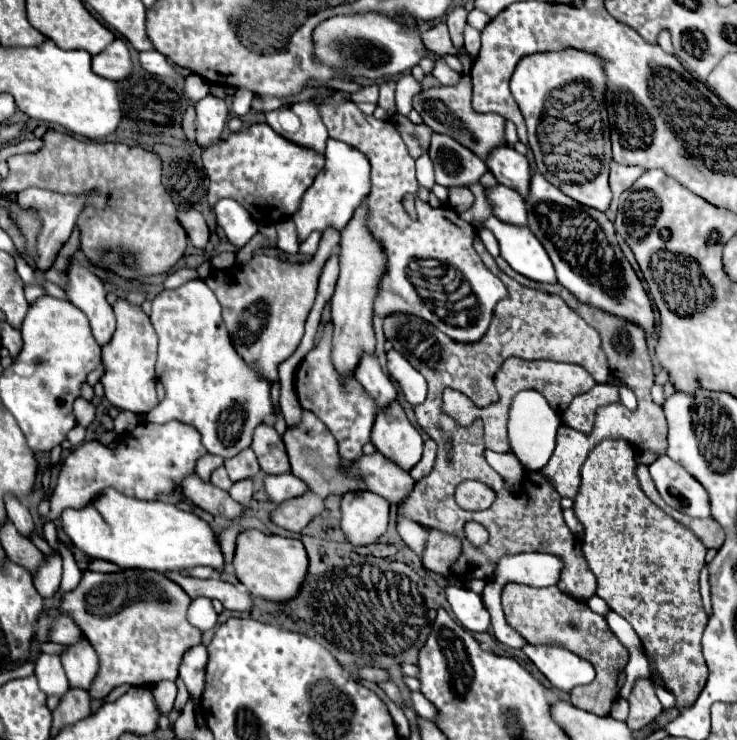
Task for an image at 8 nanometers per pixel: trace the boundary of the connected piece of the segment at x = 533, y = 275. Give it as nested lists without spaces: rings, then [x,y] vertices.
[[[496,216],[488,218],[482,226],[494,232],[494,236],[500,242],[502,258],[516,272],[534,282],[546,282],[546,284],[558,282],[550,256],[546,254],[540,240],[528,228],[504,224]]]

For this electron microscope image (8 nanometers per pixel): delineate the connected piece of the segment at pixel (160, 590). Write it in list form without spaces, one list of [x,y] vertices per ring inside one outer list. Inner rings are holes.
[[[126,568],[112,574],[102,572],[84,572],[80,584],[76,590],[68,592],[62,600],[60,610],[70,612],[76,624],[80,624],[84,636],[96,650],[100,658],[100,672],[90,688],[92,698],[104,698],[110,690],[114,690],[120,684],[132,684],[132,686],[154,686],[160,680],[176,680],[178,678],[178,666],[180,656],[202,642],[202,632],[194,628],[188,618],[188,606],[190,606],[188,594],[172,582],[166,574],[156,570],[136,570]]]

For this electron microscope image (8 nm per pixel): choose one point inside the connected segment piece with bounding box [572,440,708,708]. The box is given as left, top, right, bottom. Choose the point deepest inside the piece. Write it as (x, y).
(647, 566)

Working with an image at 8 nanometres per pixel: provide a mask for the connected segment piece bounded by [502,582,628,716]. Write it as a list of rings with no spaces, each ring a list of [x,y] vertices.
[[[510,582],[502,590],[502,606],[508,624],[516,628],[530,644],[556,644],[568,648],[570,652],[576,652],[580,658],[586,658],[594,666],[596,670],[594,682],[588,686],[578,686],[570,694],[572,704],[596,716],[608,716],[626,680],[624,666],[628,664],[628,650],[612,634],[606,618],[592,612],[586,606],[586,602],[566,596],[556,586],[532,588],[526,584]]]

